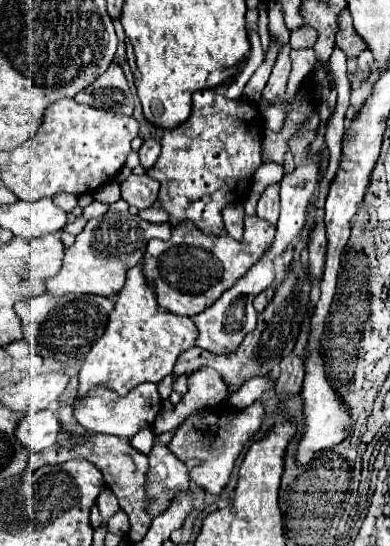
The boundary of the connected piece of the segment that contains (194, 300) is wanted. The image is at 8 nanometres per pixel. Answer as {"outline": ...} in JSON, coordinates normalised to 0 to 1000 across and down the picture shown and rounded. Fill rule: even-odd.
{"outline":[[[667,397],[626,401],[626,438],[600,441],[595,434],[523,430],[492,408],[462,408],[441,416],[441,434],[431,441],[385,438],[364,496],[374,518],[395,529],[400,551],[421,570],[446,577],[497,581],[533,566],[585,526],[600,522],[697,449],[708,416]]]}

